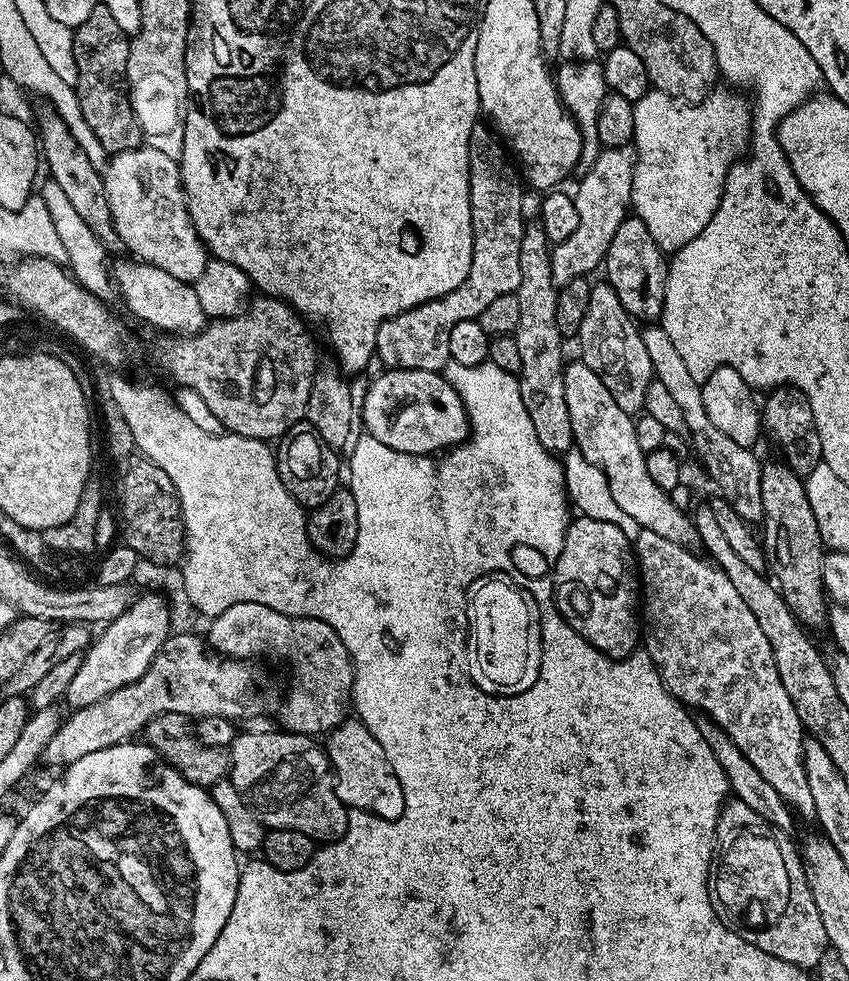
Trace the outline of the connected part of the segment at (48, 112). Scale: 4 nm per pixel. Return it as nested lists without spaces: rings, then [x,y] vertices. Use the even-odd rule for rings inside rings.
[[[47,102],[41,103],[41,105],[36,112],[34,128],[38,133],[38,148],[42,153],[42,160],[46,168],[48,164],[49,174],[47,175],[67,195],[75,212],[79,213],[79,217],[86,222],[86,226],[90,226],[106,249],[119,249],[121,242],[110,218],[110,204],[106,202],[106,188],[101,169],[96,168],[94,162],[90,162],[86,150],[82,150],[82,146],[78,146],[78,142],[74,142],[74,134],[70,134],[66,122],[62,122],[56,109]]]

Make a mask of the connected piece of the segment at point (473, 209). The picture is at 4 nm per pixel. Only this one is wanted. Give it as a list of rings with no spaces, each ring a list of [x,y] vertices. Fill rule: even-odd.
[[[477,122],[470,130],[468,143],[468,185],[470,186],[470,218],[472,219],[472,261],[470,270],[458,286],[458,290],[450,290],[437,300],[422,302],[378,326],[376,339],[376,355],[380,356],[385,369],[405,368],[406,370],[430,370],[443,373],[450,363],[448,343],[450,330],[458,326],[458,322],[475,320],[494,302],[494,298],[502,298],[502,294],[515,292],[520,285],[522,270],[520,269],[520,255],[522,254],[522,238],[524,232],[516,232],[516,196],[512,196],[512,182],[510,182],[510,166],[506,161],[510,159],[505,145],[499,135],[487,123]]]

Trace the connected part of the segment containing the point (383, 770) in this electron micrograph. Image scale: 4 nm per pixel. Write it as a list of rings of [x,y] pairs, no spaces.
[[[348,718],[343,724],[327,733],[326,751],[328,763],[334,773],[336,793],[345,808],[357,808],[374,814],[378,820],[399,820],[405,808],[404,791],[392,763],[386,758],[386,750],[370,734],[366,724],[359,719]]]

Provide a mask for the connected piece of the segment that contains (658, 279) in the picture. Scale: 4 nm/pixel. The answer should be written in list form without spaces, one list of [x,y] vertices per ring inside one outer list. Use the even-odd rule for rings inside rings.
[[[635,214],[624,217],[622,226],[618,226],[618,231],[614,233],[614,238],[610,242],[610,250],[604,255],[602,272],[605,272],[606,282],[618,294],[618,302],[622,302],[632,319],[637,322],[656,322],[663,317],[664,303],[666,302],[666,278],[668,277],[668,260],[666,254],[654,242],[650,230],[646,230],[646,222],[642,222]]]

